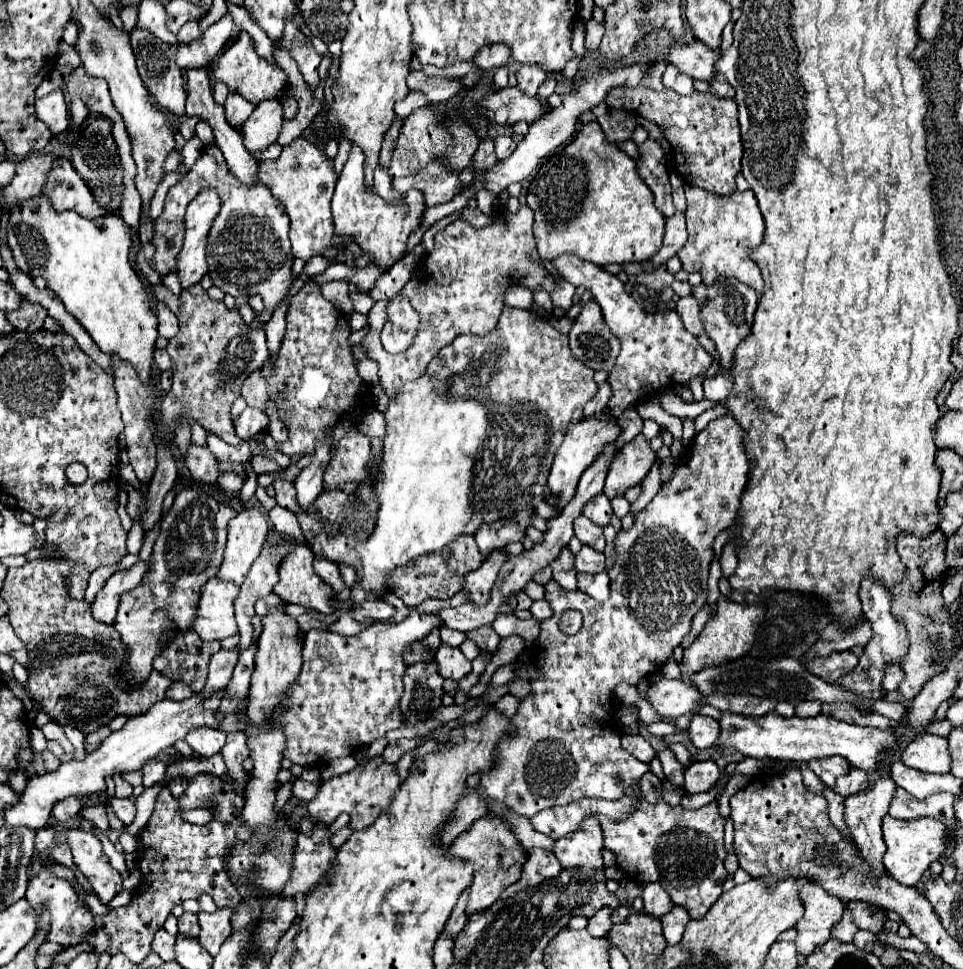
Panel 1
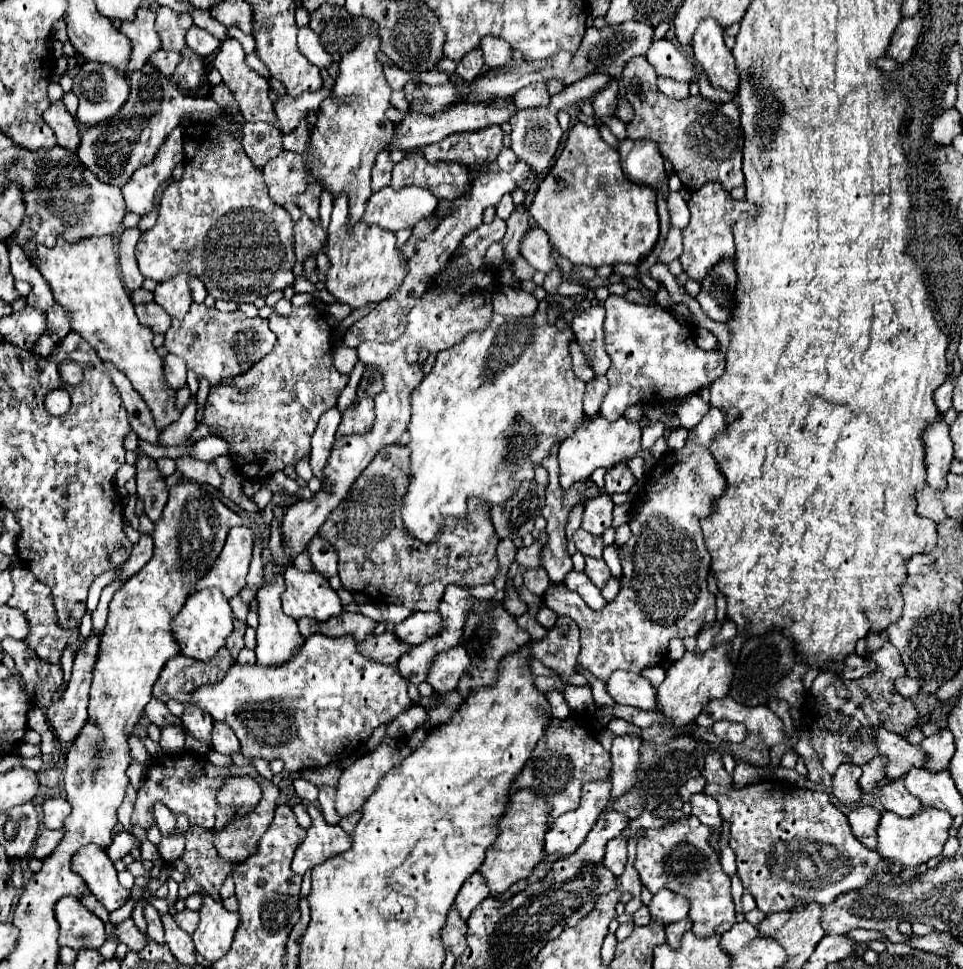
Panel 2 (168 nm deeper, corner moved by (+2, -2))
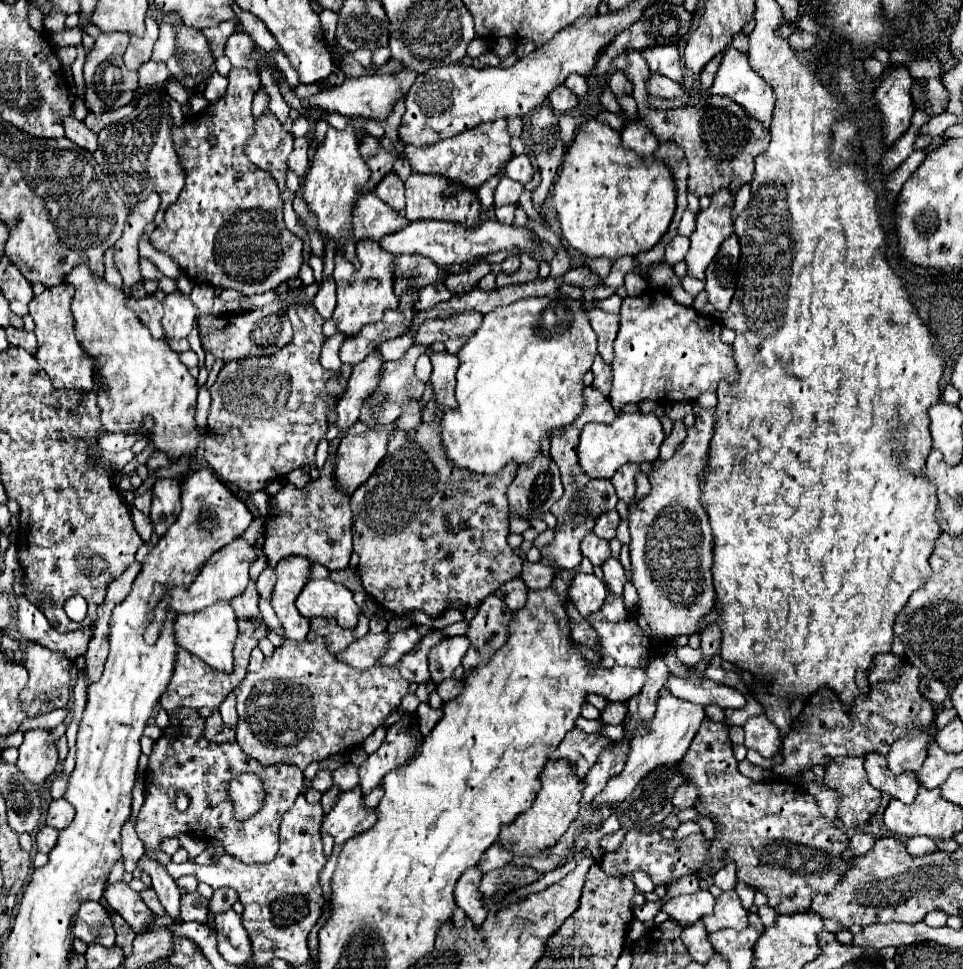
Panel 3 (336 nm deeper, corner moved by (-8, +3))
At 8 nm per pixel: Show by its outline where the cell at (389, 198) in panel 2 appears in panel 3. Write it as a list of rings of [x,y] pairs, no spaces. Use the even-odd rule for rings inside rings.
[[[369,192],[361,196],[355,204],[353,212],[353,230],[355,240],[373,238],[381,240],[383,236],[391,232],[399,232],[399,228],[405,228],[409,220],[403,216],[403,212],[395,212],[389,204],[383,204],[375,192]]]

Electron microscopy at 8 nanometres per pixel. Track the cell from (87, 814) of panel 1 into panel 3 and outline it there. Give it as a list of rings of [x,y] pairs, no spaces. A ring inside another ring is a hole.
[[[41,826],[37,836],[35,836],[35,846],[39,852],[43,854],[49,854],[51,848],[57,844],[57,836],[59,836],[59,830],[51,828],[51,826]]]

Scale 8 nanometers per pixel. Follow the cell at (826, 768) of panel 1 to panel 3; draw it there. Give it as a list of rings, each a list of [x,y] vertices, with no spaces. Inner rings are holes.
[[[837,758],[825,768],[823,782],[841,794],[837,816],[845,828],[863,828],[879,808],[881,792],[875,790],[863,768],[863,758]]]

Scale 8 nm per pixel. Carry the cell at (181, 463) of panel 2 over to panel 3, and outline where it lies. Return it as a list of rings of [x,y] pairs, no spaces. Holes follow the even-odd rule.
[[[155,452],[149,460],[147,460],[147,468],[149,470],[157,470],[157,468],[167,468],[171,464],[171,458],[165,452]]]

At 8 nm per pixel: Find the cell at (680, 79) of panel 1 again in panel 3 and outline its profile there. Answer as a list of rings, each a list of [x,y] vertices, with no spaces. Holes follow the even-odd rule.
[[[653,74],[647,82],[649,86],[649,94],[655,96],[655,98],[683,98],[685,96],[685,86],[675,82],[675,80],[667,80],[665,76],[659,76],[659,74]]]

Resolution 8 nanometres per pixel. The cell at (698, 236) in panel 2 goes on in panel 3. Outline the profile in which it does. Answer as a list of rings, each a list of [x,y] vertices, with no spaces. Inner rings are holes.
[[[721,188],[711,196],[707,210],[697,214],[697,226],[691,234],[691,248],[685,256],[687,274],[705,280],[705,270],[711,264],[715,252],[727,236],[733,234],[733,194],[729,188]]]

